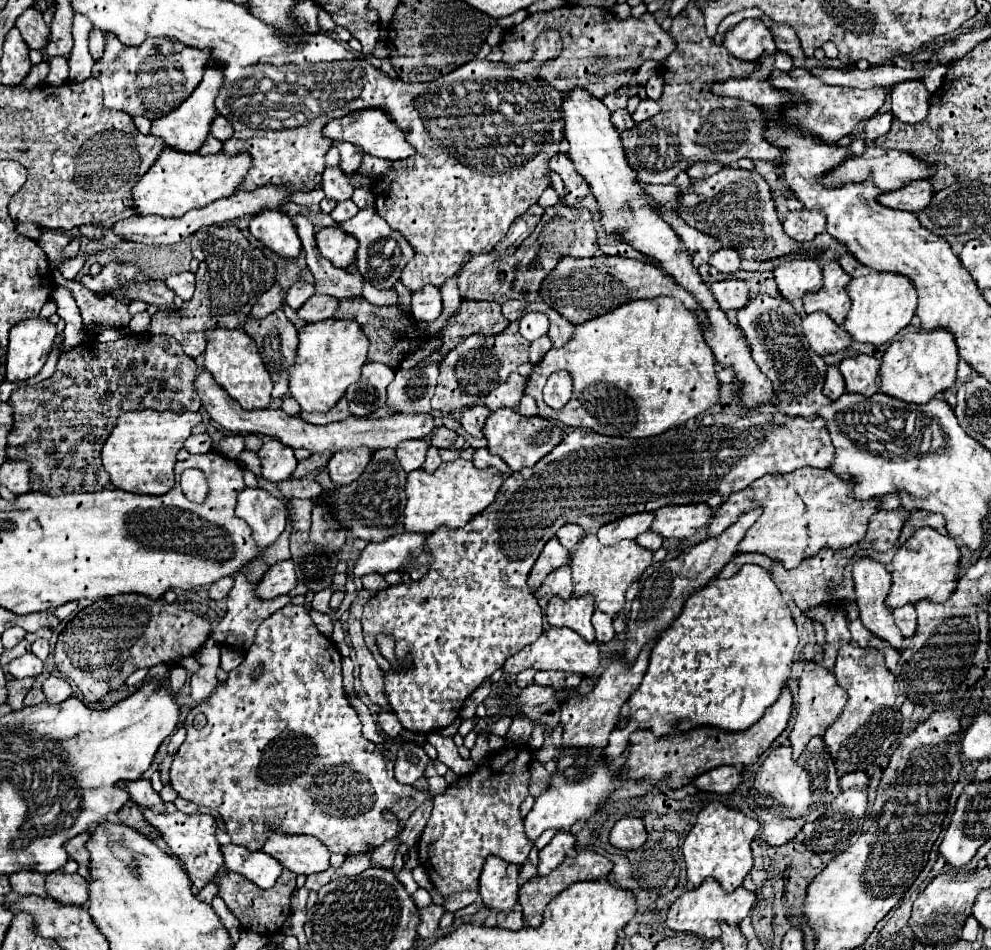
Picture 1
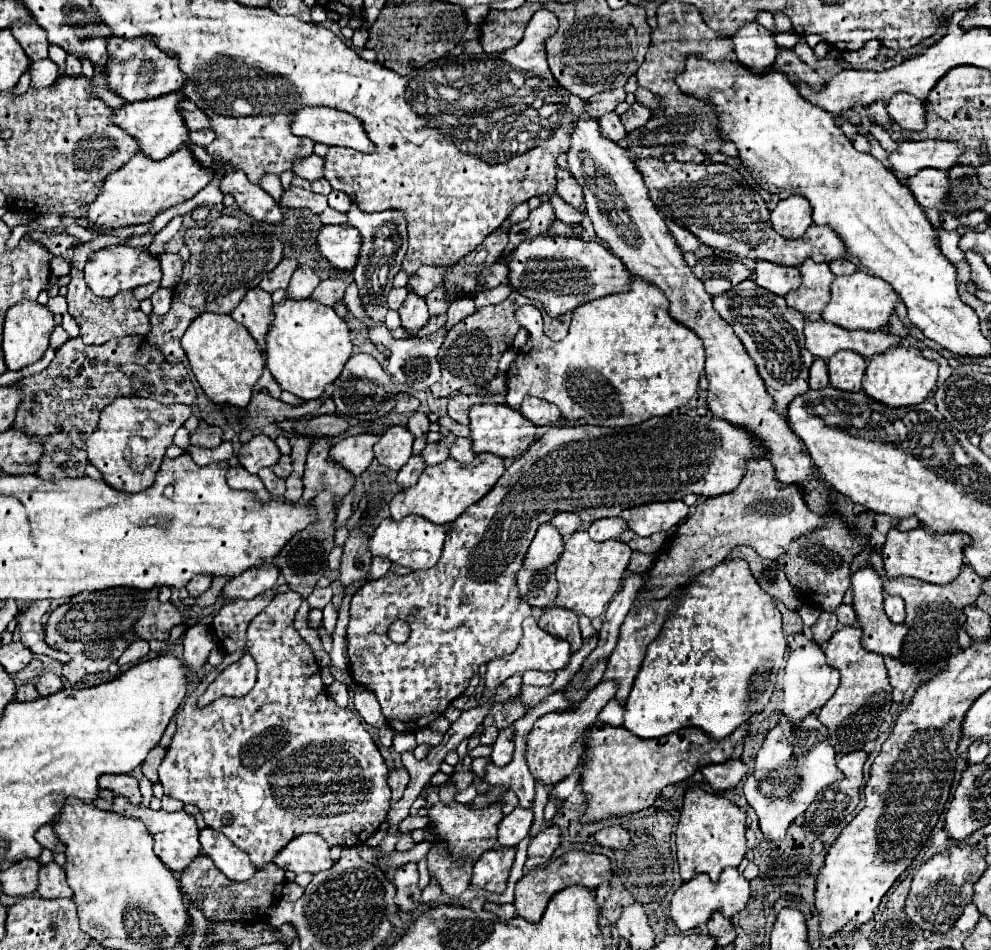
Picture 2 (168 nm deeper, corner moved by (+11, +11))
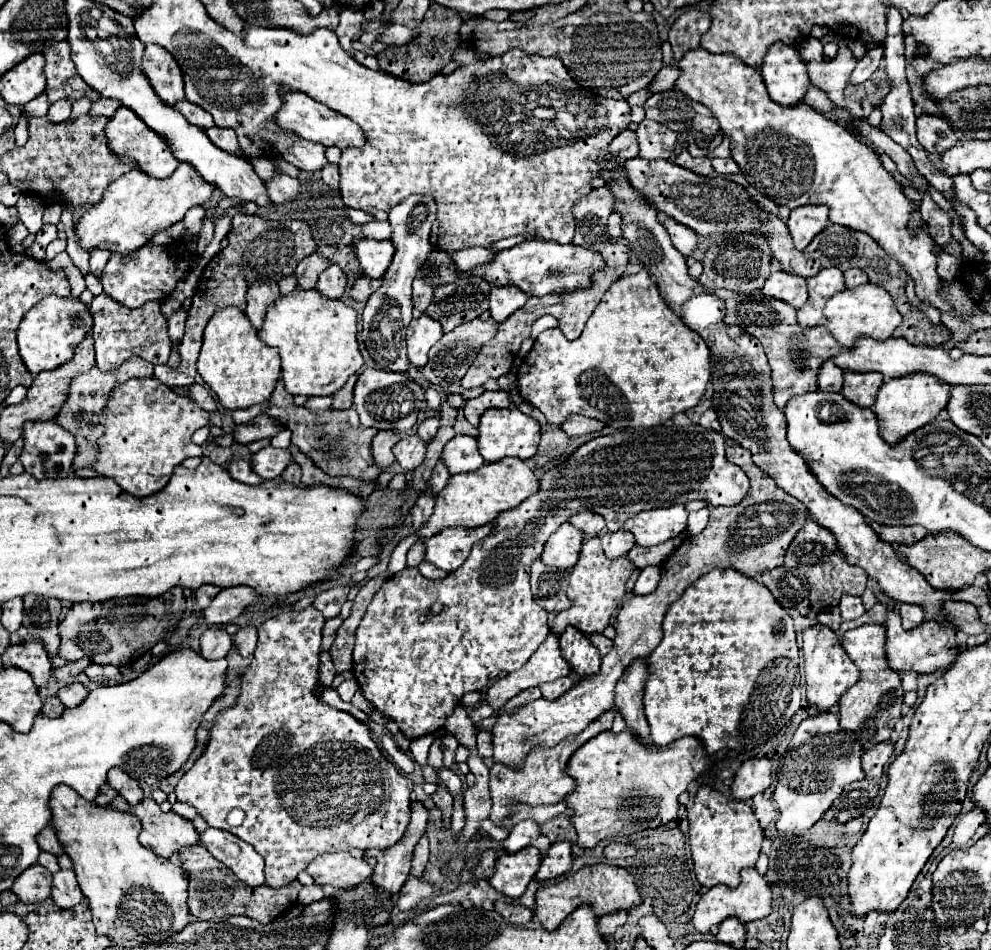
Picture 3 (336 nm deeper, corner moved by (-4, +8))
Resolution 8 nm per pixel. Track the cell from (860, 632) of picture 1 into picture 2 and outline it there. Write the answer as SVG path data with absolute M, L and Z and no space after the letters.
M842 603L834 613L838 615L838 621L840 621L842 625L856 625L856 613L854 613L852 605L844 605L844 603Z

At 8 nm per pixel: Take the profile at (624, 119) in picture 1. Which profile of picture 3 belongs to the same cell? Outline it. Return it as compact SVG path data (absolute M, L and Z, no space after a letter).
M623 130L619 136L615 136L615 140L609 146L611 154L619 160L627 160L627 158L635 158L639 156L639 146L637 146L637 136L631 130Z

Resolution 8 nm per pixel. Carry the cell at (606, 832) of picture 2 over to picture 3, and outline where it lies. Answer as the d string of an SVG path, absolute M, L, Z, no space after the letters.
M611 842L611 844L607 844L605 846L605 850L603 850L603 854L605 854L605 858L629 858L629 856L633 856L635 854L635 848L631 846L631 844L621 844L621 842Z

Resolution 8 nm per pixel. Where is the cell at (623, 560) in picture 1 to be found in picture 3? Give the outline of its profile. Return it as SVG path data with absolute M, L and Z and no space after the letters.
M599 536L589 538L583 544L581 556L577 566L571 570L569 576L569 588L567 588L567 596L571 600L571 608L557 614L555 622L551 624L551 632L555 632L555 636L561 636L561 632L567 626L575 626L577 630L581 630L585 636L591 634L599 634L609 626L609 620L613 616L613 612L621 606L623 596L625 596L625 584L631 576L631 572L635 570L635 566L631 564L629 558L619 558L619 560L609 560L603 554L601 548L601 540Z

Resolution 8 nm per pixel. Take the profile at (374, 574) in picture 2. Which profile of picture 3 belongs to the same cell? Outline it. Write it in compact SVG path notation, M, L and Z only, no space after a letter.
M417 540L407 554L407 566L419 566L421 562L423 562L423 540Z

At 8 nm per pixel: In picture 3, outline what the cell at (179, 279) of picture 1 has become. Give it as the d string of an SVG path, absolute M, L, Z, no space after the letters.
M147 244L139 252L133 252L131 256L113 254L101 274L103 292L127 308L139 308L145 302L153 302L153 300L159 302L171 296L177 282L187 276L191 266L193 266L193 254L191 250L187 250L185 254L181 244L179 246L177 244L169 244L169 246Z

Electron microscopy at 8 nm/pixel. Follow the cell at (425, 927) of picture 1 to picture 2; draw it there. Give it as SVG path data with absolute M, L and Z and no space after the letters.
M408 863L394 871L392 883L396 885L396 903L402 911L412 913L422 901L422 893L418 889L418 867L416 863Z

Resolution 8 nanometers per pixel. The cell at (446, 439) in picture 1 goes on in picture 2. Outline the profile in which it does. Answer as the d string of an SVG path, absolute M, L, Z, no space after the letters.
M414 413L414 415L410 417L410 421L408 421L408 431L410 431L412 435L422 437L422 435L428 433L428 429L430 429L428 415L424 415L424 413Z

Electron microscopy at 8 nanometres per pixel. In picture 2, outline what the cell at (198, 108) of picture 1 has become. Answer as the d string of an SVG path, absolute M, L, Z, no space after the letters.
M184 89L168 93L168 97L156 97L156 101L126 103L122 109L114 111L114 123L120 125L128 135L136 137L142 153L158 161L162 157L168 157L172 151L180 149L188 139L188 127L184 125L184 117L180 117L178 109L182 99L184 99Z

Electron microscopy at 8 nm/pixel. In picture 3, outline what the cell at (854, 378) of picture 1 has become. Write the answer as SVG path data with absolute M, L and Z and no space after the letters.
M845 372L845 384L841 394L847 400L853 400L853 404L859 408L871 408L881 384L883 376L877 372Z

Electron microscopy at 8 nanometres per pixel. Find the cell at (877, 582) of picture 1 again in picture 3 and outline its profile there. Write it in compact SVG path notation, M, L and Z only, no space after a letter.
M893 610L887 612L885 626L887 626L887 662L891 670L897 670L897 672L911 670L917 674L931 674L935 670L947 668L959 654L957 634L955 634L955 628L951 626L941 626L937 622L923 622L913 632L907 632L903 630L899 616Z

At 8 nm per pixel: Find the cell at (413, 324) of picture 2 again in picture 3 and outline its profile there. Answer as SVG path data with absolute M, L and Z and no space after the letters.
M425 314L419 320L411 320L411 324L407 328L409 362L415 368L423 368L427 364L427 352L441 336L443 336L443 330L437 320L433 320Z

